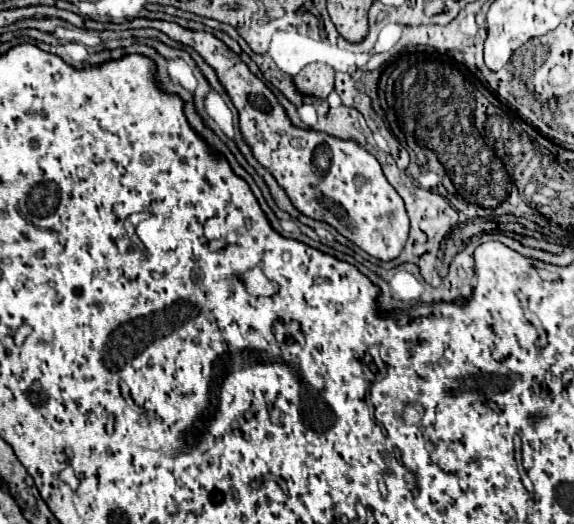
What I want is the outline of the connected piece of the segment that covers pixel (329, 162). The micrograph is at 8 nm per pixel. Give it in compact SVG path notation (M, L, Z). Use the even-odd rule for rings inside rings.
M134 18L120 24L126 28L156 28L172 40L192 46L202 58L216 68L220 82L240 114L240 128L244 140L250 144L256 160L266 166L278 184L288 192L292 204L314 220L328 222L342 236L352 240L364 252L378 260L396 258L408 236L408 216L402 198L386 180L378 160L368 154L352 138L336 138L318 130L296 128L282 108L276 94L256 78L250 68L232 52L220 38L202 30L188 30L176 22Z

